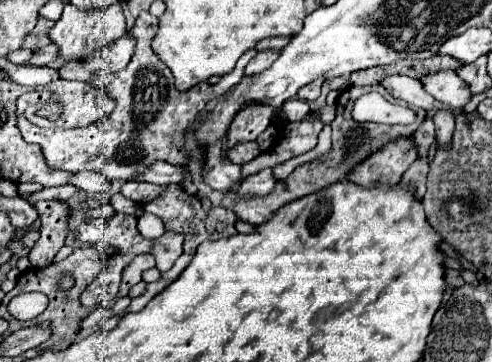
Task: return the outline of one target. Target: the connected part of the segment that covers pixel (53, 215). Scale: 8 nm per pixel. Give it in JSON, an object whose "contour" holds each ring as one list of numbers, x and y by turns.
{"contour":[[53,200,53,202,37,202,37,214,41,218,41,238,29,252,29,260,33,268,45,268,53,262,55,254,65,242,67,236,67,204]]}

